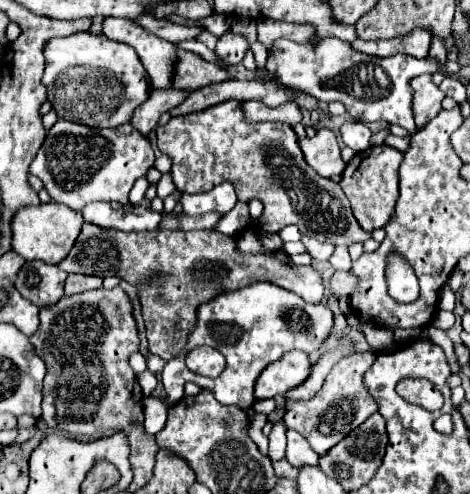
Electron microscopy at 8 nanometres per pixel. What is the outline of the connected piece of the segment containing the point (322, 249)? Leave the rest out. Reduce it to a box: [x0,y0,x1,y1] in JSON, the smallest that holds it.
[301,235,335,261]

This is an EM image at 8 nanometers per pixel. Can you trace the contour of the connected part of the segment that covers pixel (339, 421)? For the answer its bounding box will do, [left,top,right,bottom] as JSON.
[285,353,377,455]

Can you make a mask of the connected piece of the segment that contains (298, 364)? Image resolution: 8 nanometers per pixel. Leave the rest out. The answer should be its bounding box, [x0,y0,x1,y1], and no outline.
[255,351,311,399]

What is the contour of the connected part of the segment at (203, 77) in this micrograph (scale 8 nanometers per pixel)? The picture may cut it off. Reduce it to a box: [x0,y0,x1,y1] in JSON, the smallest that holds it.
[173,49,233,91]

